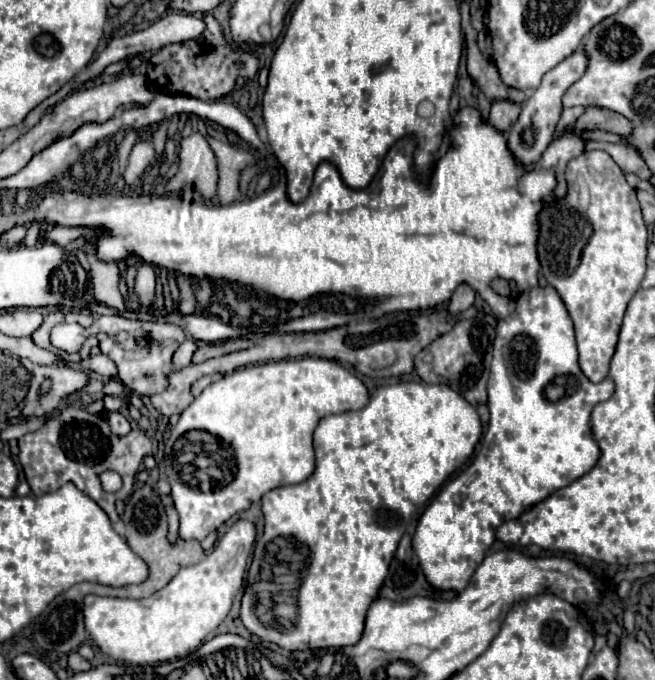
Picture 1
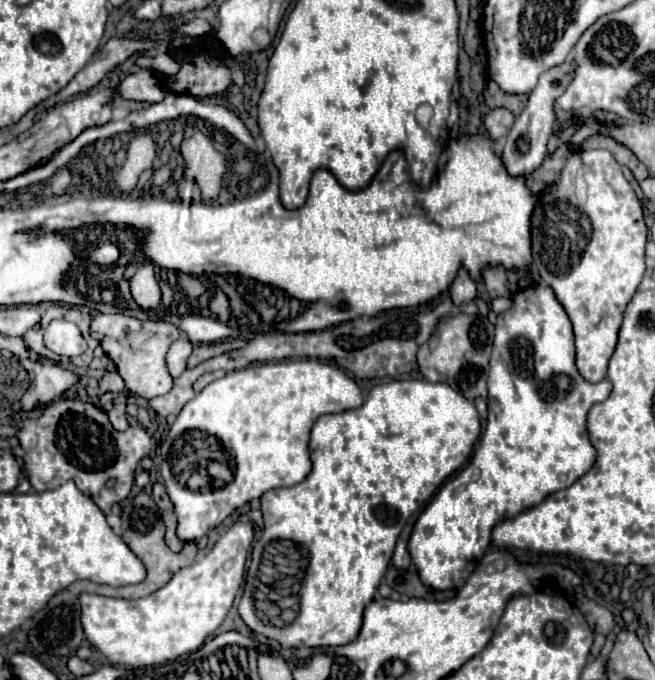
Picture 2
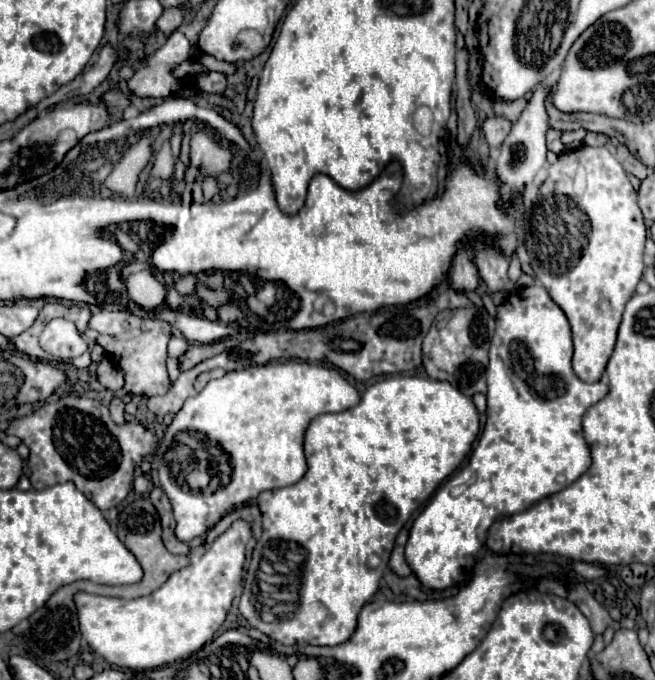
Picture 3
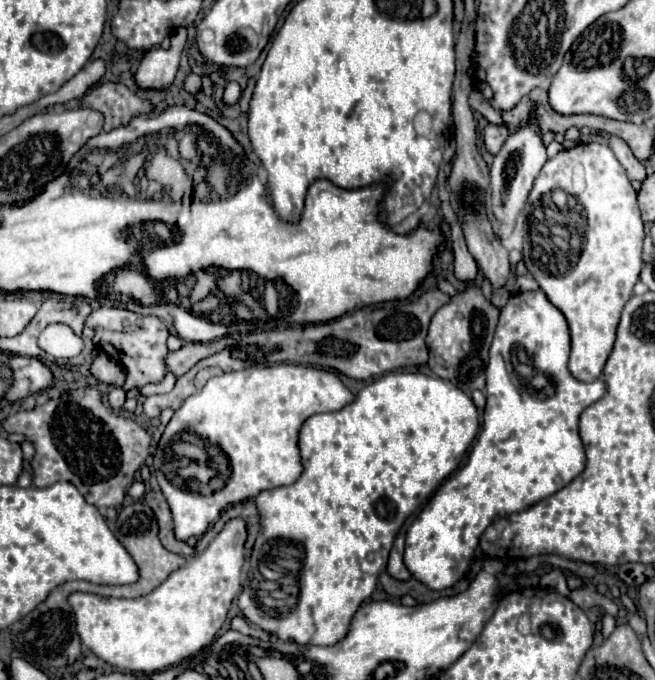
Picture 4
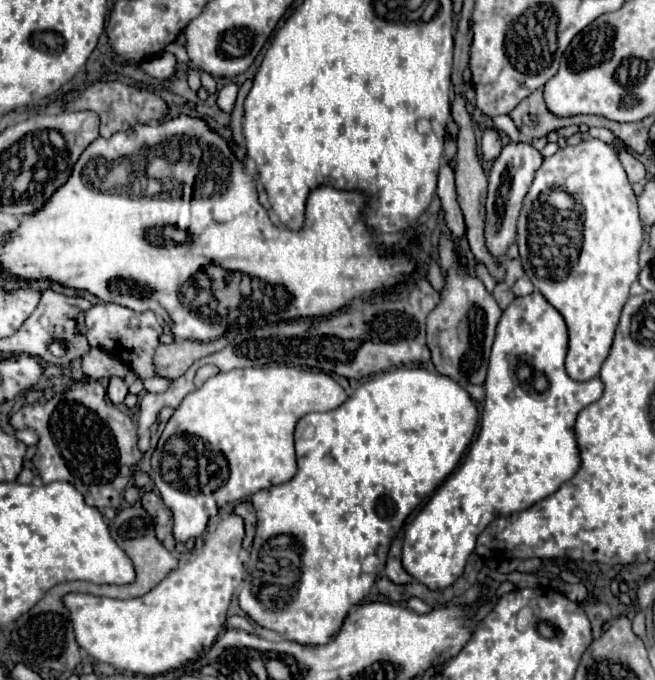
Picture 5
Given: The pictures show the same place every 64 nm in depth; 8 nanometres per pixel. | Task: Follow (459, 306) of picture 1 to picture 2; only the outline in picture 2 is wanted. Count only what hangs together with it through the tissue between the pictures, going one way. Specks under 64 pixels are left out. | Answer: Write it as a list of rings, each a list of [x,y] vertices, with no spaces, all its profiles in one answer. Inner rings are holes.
[[[466,268],[458,270],[458,274],[450,286],[450,296],[452,296],[454,304],[462,304],[462,302],[476,298],[476,282],[470,278]]]

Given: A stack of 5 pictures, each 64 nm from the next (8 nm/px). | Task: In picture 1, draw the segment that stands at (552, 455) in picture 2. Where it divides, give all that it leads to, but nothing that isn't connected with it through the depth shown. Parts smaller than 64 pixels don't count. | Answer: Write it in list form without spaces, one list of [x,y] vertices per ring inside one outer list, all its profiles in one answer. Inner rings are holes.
[[[536,286],[528,292],[522,292],[516,298],[514,312],[498,320],[495,330],[488,380],[487,407],[490,408],[490,422],[480,450],[474,456],[472,464],[456,478],[446,482],[434,496],[434,500],[420,516],[412,538],[412,548],[418,556],[420,568],[426,580],[438,590],[464,590],[472,572],[478,568],[480,560],[484,560],[486,552],[494,544],[496,526],[520,516],[524,510],[538,504],[552,492],[572,484],[572,480],[578,480],[582,474],[590,472],[600,458],[600,448],[590,432],[590,414],[598,402],[604,402],[612,396],[614,382],[606,378],[600,384],[592,384],[578,368],[574,326],[558,292],[552,286]],[[556,376],[568,376],[566,384],[556,384]]]

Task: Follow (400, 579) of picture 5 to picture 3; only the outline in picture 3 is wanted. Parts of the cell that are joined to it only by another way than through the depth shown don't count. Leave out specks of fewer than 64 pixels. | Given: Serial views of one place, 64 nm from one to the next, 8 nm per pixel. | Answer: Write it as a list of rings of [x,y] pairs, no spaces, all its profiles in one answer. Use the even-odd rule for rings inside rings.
[[[400,544],[394,546],[392,556],[390,556],[390,568],[392,568],[392,572],[398,574],[398,576],[410,576],[410,574],[412,574],[410,566],[408,566],[406,560],[404,560],[404,546],[400,546]]]

